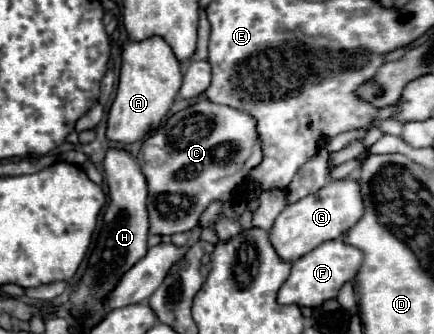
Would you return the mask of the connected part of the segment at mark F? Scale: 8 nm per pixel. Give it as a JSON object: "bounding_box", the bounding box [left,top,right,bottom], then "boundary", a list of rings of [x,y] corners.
{"bounding_box":[277,240,363,308],"boundary":[[[343,240],[323,242],[321,246],[317,246],[315,250],[307,252],[305,256],[301,256],[299,260],[293,262],[291,276],[281,286],[277,302],[279,304],[297,304],[297,306],[317,308],[325,300],[335,298],[337,292],[339,292],[339,288],[345,282],[349,282],[349,280],[353,280],[357,276],[357,270],[361,268],[361,262],[363,262],[363,254],[355,246],[349,246]]]}

